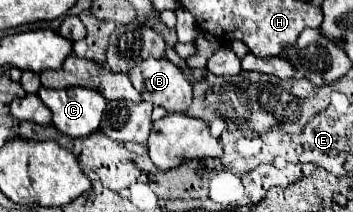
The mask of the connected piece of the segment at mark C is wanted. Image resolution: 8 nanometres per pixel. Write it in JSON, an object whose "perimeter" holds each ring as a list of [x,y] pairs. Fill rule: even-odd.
{"perimeter":[[[40,88],[38,96],[52,112],[52,124],[72,136],[82,138],[98,130],[106,100],[98,90],[90,88]]]}

